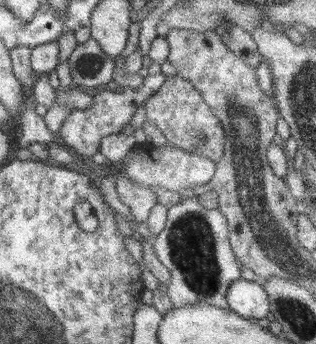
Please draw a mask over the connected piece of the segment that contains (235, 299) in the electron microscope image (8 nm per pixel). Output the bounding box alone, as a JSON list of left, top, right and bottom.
[226,279,270,320]

